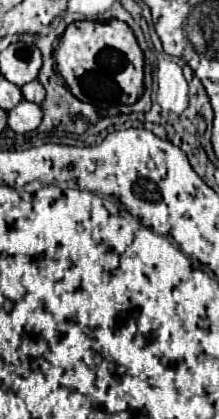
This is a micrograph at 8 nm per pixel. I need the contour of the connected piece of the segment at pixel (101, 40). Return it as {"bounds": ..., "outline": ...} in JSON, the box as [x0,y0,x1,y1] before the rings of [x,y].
{"bounds":[55,20,143,110],"outline":[[[79,20],[69,24],[55,50],[55,62],[71,94],[81,102],[93,104],[97,110],[107,110],[117,104],[135,104],[143,96],[143,52],[133,36],[133,30],[121,20]]]}

